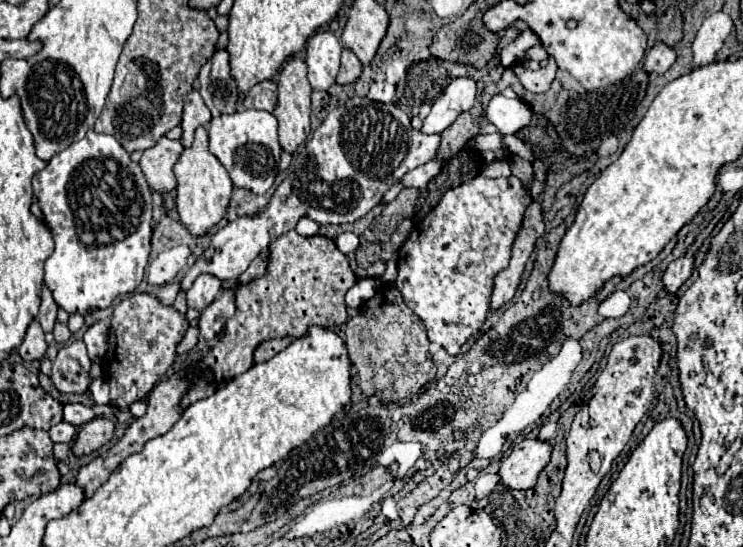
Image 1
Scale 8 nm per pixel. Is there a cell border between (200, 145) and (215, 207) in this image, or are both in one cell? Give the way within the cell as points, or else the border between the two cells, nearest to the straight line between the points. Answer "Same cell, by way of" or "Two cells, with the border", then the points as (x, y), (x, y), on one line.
Same cell, by way of (201, 178), (209, 196)

